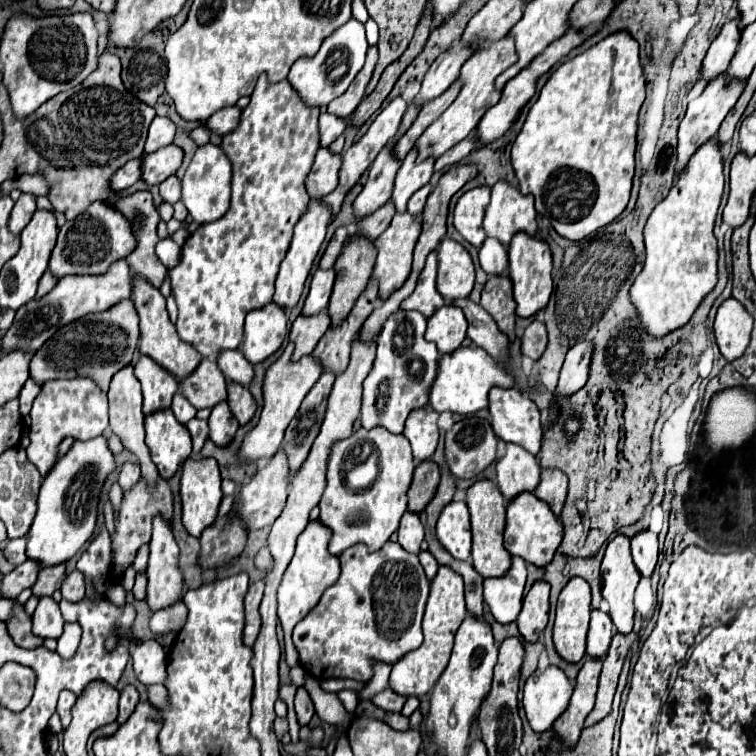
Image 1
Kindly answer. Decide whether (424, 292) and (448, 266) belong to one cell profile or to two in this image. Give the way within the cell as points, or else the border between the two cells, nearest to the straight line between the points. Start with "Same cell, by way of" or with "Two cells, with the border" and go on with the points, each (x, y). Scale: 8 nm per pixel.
Two cells, with the border (436, 251), (438, 261), (436, 288), (437, 291), (441, 294), (441, 297), (443, 297), (443, 299), (446, 300), (447, 303)

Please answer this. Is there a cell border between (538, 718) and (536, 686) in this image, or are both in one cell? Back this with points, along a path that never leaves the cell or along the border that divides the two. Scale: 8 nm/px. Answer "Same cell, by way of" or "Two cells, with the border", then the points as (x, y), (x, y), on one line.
Same cell, by way of (543, 701)

